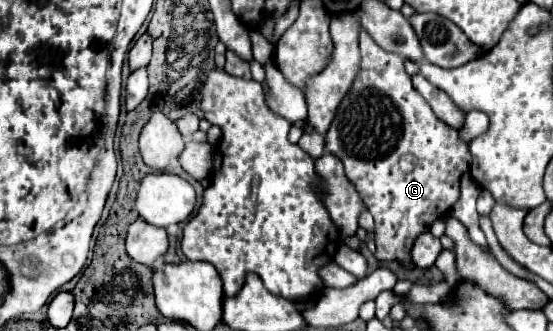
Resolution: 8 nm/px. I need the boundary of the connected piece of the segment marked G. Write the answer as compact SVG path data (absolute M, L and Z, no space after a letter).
M361 31L361 75L341 101L337 115L325 135L325 149L337 155L345 165L345 175L357 187L367 209L375 219L375 257L379 261L411 263L411 247L419 233L429 231L435 219L447 215L461 195L459 177L469 169L471 155L467 143L459 139L457 129L443 123L411 85L403 59L381 49L367 31Z

